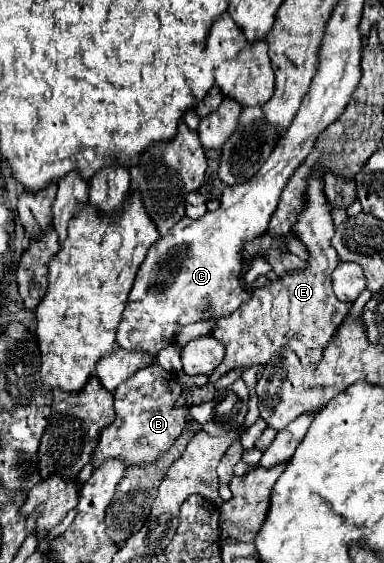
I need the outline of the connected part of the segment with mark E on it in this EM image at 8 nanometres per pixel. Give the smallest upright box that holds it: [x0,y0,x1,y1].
[209,175,351,383]

